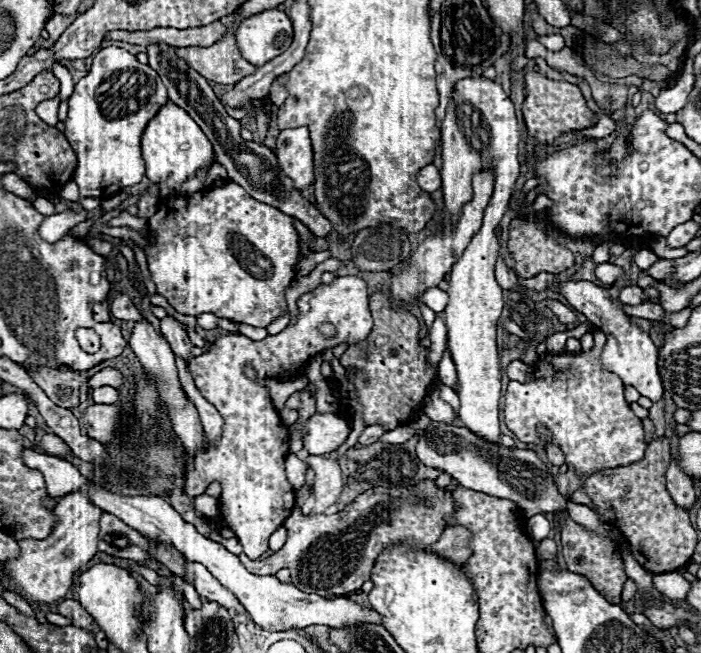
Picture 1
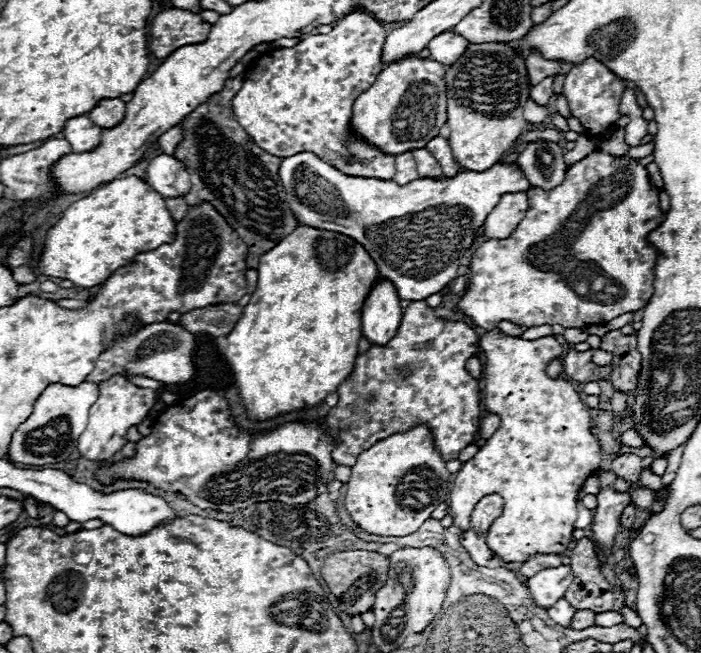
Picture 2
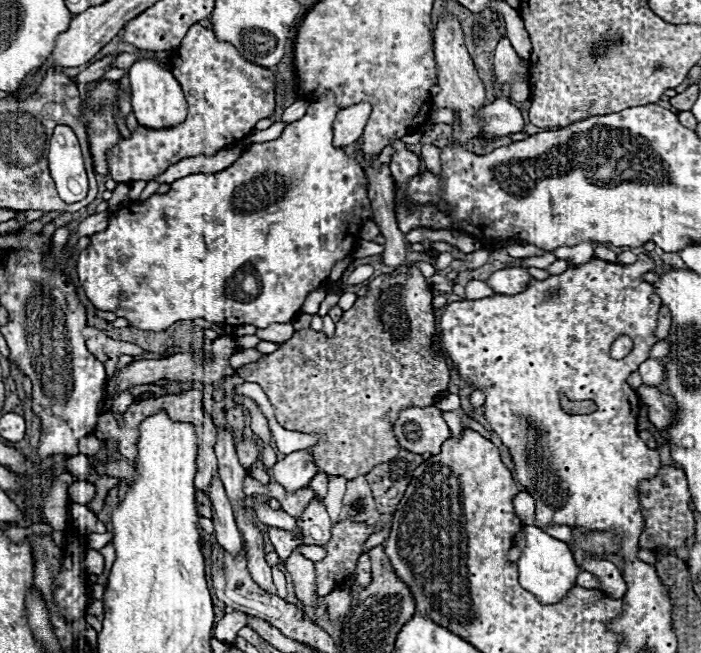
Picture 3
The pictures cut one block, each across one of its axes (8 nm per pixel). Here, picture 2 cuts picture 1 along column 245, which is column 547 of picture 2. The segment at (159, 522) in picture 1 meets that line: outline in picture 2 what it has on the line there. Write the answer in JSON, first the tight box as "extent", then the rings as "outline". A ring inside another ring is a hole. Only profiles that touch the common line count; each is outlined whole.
{"extent":[528,564,572,608],"outline":[[[564,564],[556,568],[544,568],[532,578],[528,578],[528,590],[532,592],[534,600],[544,608],[552,606],[558,598],[562,598],[570,584],[572,584],[572,570],[570,566]]]}

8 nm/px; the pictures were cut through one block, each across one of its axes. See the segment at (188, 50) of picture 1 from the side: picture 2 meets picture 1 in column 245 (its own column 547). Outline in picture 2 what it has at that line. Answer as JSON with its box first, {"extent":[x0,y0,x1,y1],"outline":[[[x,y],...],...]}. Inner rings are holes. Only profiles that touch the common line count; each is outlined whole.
{"extent":[526,50,562,84],"outline":[[[532,50],[526,58],[526,68],[532,84],[538,84],[540,80],[554,76],[562,68],[562,60],[546,60],[538,50]]]}

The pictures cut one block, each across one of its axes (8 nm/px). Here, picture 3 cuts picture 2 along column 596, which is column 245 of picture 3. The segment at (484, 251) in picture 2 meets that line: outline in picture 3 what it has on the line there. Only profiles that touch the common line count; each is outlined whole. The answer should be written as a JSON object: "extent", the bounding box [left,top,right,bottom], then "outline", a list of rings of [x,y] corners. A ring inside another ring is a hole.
{"extent":[76,92,374,332],"outline":[[[326,92],[322,98],[310,104],[308,112],[300,120],[288,124],[280,138],[262,142],[262,144],[252,144],[230,168],[216,172],[216,174],[184,176],[180,180],[174,180],[174,184],[170,184],[170,190],[166,194],[152,194],[144,202],[130,202],[128,206],[122,206],[120,210],[110,212],[108,228],[104,232],[92,234],[90,246],[78,254],[78,262],[76,262],[78,282],[84,288],[88,300],[98,310],[114,312],[116,316],[126,318],[132,328],[146,330],[146,332],[162,332],[178,320],[196,320],[196,318],[202,318],[214,324],[230,324],[230,326],[254,324],[258,328],[266,328],[272,322],[292,322],[298,310],[302,308],[304,298],[312,290],[320,288],[324,280],[330,278],[332,268],[340,260],[350,256],[352,248],[360,240],[362,224],[374,218],[370,200],[366,196],[366,176],[364,176],[360,162],[354,156],[348,156],[344,148],[336,148],[332,144],[332,122],[338,110],[340,108],[336,106],[336,96],[332,92]]]}

